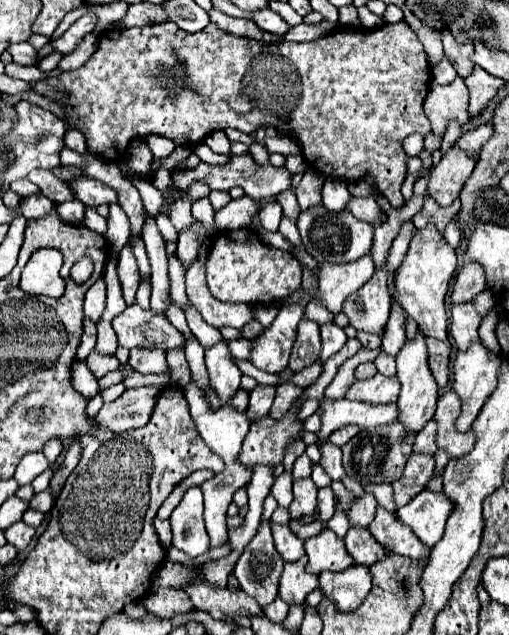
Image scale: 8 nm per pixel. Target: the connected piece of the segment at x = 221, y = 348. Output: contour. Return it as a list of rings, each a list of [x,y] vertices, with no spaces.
[[[225,342],[205,348],[205,364],[213,390],[223,400],[223,404],[229,404],[229,398],[241,384],[241,370],[233,362],[233,358],[229,358],[229,348],[225,346]]]

